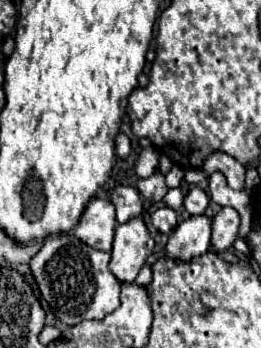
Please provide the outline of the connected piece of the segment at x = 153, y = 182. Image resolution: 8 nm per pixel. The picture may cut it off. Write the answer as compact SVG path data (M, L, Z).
M155 172L153 176L149 176L145 180L139 180L137 188L143 194L143 198L147 198L151 204L159 204L163 200L163 196L167 194L165 178L163 178L161 172Z

